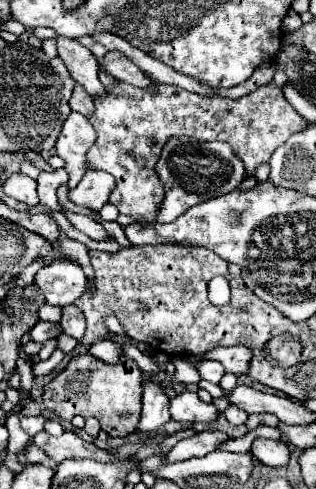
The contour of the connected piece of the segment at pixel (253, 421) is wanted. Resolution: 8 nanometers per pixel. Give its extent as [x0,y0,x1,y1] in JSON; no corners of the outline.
[245,415,279,431]

